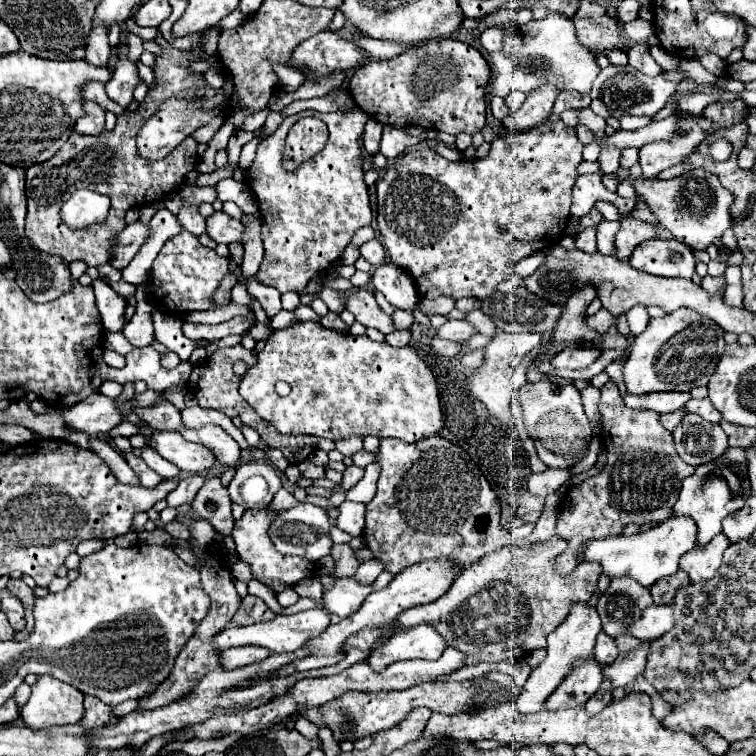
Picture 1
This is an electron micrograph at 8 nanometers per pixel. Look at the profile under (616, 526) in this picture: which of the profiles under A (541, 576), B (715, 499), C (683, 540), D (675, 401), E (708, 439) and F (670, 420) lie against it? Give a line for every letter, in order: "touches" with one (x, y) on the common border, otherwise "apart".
A: touches (560, 554)
B: touches (679, 491)
C: touches (596, 538)
D: touches (639, 408)
E: touches (677, 453)
F: touches (663, 425)

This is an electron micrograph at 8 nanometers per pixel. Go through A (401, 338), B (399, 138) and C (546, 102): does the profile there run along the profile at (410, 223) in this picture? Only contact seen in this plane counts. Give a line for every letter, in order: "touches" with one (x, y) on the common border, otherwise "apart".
A: apart
B: touches (409, 148)
C: touches (528, 128)

